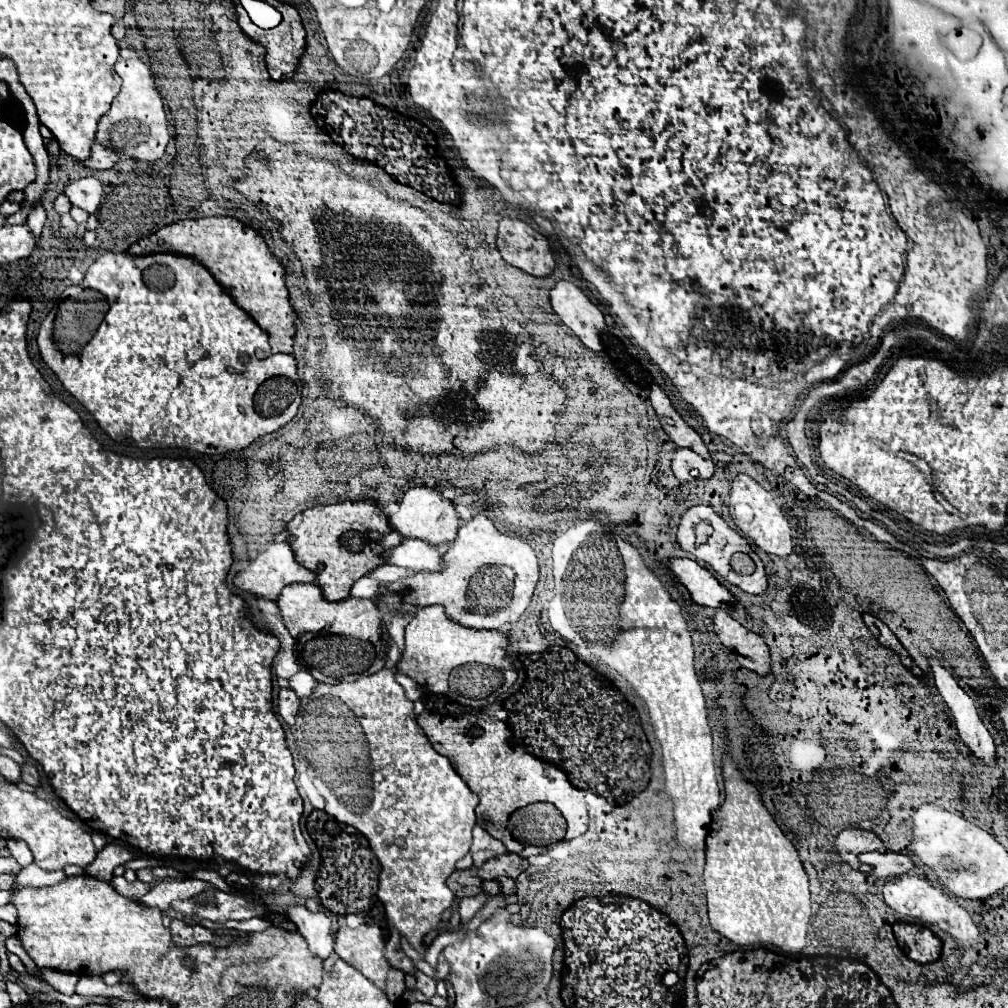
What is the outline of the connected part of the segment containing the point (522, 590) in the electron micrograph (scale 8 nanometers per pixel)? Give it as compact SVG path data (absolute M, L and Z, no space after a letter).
M477 514L473 520L459 528L457 540L443 558L447 560L445 570L417 572L405 580L407 590L397 590L401 582L381 584L379 610L385 624L389 624L397 612L413 614L421 606L443 604L447 616L459 620L459 624L469 628L495 630L517 622L527 610L539 580L537 556L533 548L521 538L499 532L485 514Z

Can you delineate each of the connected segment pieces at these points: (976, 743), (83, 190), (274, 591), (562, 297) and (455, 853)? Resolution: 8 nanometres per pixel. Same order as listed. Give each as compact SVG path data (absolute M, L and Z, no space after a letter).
M931 658L929 660L933 676L935 676L935 684L937 690L941 694L941 698L945 700L945 704L949 706L959 738L963 744L967 744L967 748L987 766L995 766L997 764L997 752L995 752L995 744L993 738L989 734L989 730L985 728L985 724L979 720L979 714L973 706L973 700L965 694L965 690L955 682L955 678L949 674L947 668L941 666L939 660Z
M79 178L77 182L69 184L65 188L65 194L69 196L73 206L79 206L83 210L87 210L89 214L97 212L101 198L103 198L103 182L99 178Z
M279 540L267 546L243 572L235 576L235 586L261 598L277 600L281 590L293 582L315 582L315 572L295 560L289 542Z
M557 282L551 290L551 306L587 348L595 352L603 350L601 334L607 330L605 316L575 284Z
M383 668L381 672L377 672L375 676L361 676L355 682L339 682L339 684L319 684L313 694L309 698L301 700L301 710L297 716L297 724L293 726L293 730L297 732L297 750L299 754L305 756L305 760L309 762L309 776L313 780L313 784L317 786L317 790L321 792L321 796L325 798L327 806L325 812L331 814L333 818L337 818L339 822L345 822L353 828L357 828L367 840L371 850L375 852L379 864L381 864L381 876L379 876L379 890L377 890L377 898L383 902L389 922L409 940L409 944L419 952L425 954L425 946L423 946L423 936L433 930L439 922L441 922L441 912L445 908L451 906L453 902L453 892L447 888L445 880L455 872L455 862L459 858L463 858L469 852L471 846L471 830L475 826L475 806L479 804L479 798L475 792L471 792L467 788L467 784L463 782L463 778L453 770L449 758L437 754L433 750L433 746L429 744L427 736L421 732L419 724L417 724L417 714L413 710L413 702L405 696L401 684L397 684L395 674L389 668Z

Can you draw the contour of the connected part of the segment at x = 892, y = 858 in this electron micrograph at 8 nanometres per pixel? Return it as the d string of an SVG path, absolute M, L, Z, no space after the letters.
M869 852L861 856L865 860L865 864L873 866L873 876L875 878L891 878L891 876L901 876L909 870L915 868L915 862L901 852Z

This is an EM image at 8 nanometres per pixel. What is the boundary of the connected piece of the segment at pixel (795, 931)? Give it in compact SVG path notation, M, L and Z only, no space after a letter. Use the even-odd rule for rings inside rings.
M723 756L723 778L725 778L725 802L713 810L713 822L707 836L707 862L703 870L703 884L707 890L707 906L711 926L739 946L763 946L777 948L787 954L797 954L807 944L807 926L811 918L809 902L809 878L803 870L795 846L781 832L773 816L763 806L761 794L749 780L743 778L735 758Z

